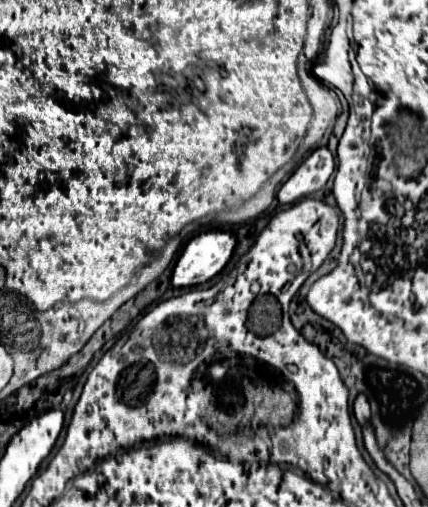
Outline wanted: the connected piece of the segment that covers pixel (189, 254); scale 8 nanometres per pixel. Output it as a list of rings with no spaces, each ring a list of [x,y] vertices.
[[[223,229],[205,231],[193,237],[173,269],[171,285],[193,287],[213,279],[229,263],[235,245],[235,233]]]

